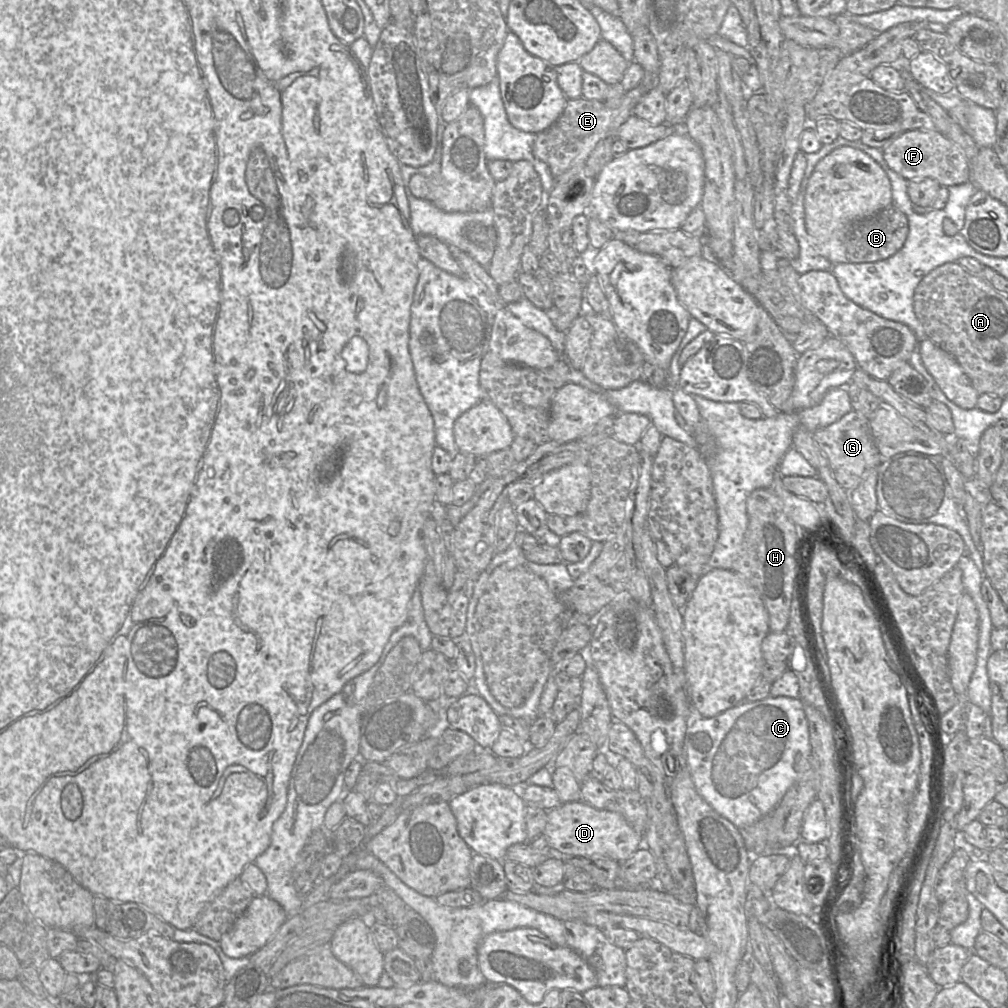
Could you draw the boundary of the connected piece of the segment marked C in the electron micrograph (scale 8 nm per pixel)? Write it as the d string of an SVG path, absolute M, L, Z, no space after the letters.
M769 696L755 702L742 702L711 718L702 718L692 708L687 725L684 755L696 791L738 829L769 815L789 788L811 767L808 722L800 698Z

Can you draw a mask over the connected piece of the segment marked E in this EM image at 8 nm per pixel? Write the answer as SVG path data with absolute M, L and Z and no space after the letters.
M645 74L642 83L626 92L618 106L606 106L604 102L584 97L568 99L559 118L548 129L536 134L534 156L548 165L554 177L575 166L585 164L601 140L615 138L619 127L633 115L634 108L642 97L655 87L657 87L657 74Z

